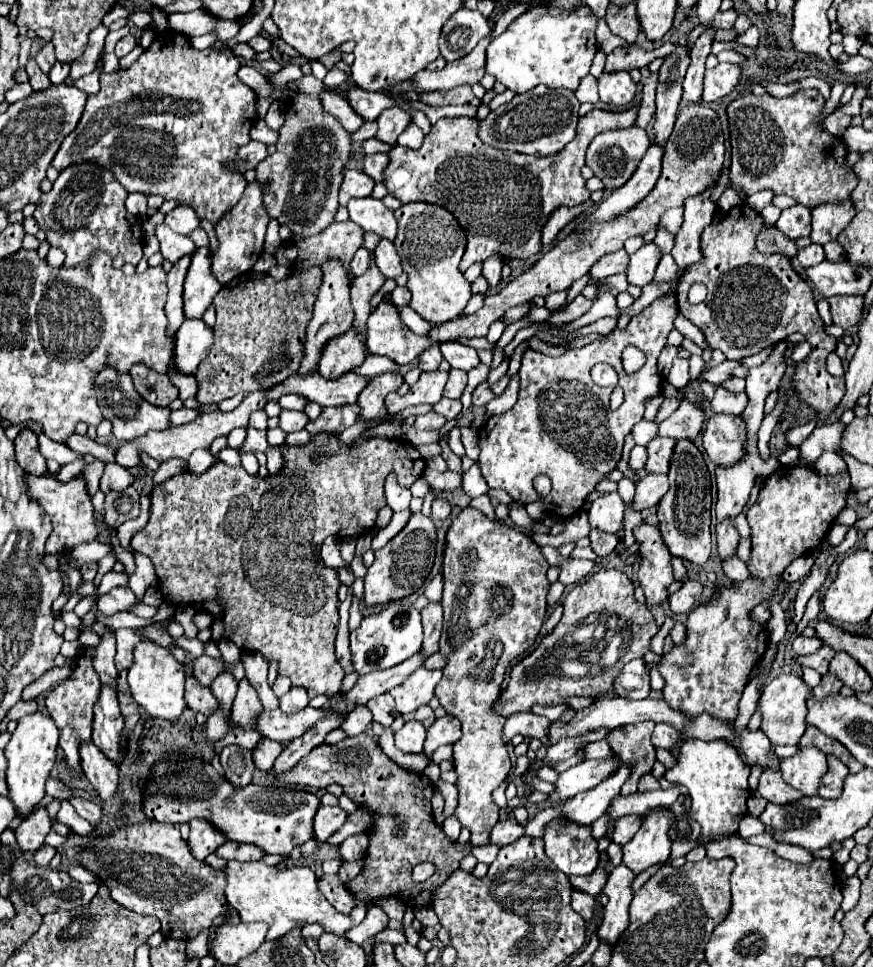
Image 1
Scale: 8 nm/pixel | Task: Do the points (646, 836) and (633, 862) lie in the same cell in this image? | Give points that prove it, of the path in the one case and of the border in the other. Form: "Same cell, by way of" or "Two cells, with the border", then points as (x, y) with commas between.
Same cell, by way of (644, 850)

